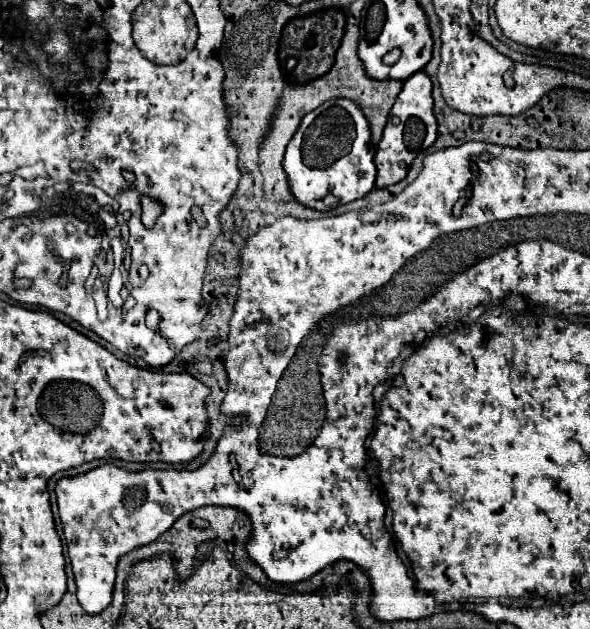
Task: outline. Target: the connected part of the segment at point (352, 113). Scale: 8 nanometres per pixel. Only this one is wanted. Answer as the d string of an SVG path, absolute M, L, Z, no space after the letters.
M339 98L321 104L301 120L287 146L283 170L287 174L291 194L299 200L299 204L325 210L323 200L327 194L335 196L339 204L347 204L373 190L377 174L373 156L375 148L371 144L367 118L355 102Z

